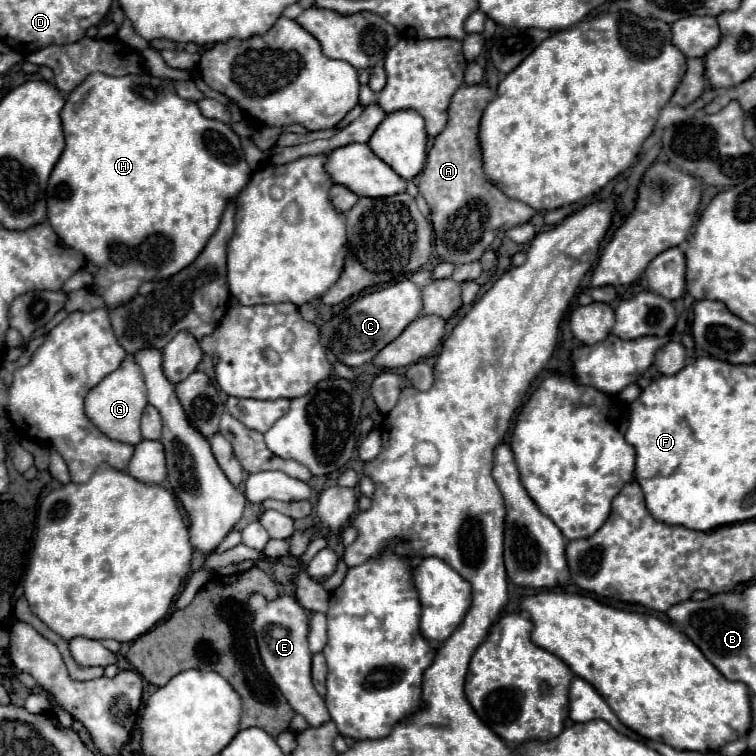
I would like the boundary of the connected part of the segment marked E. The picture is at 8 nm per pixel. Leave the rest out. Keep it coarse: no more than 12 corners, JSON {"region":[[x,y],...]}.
{"region":[[292,596],[250,598],[262,662],[292,710],[330,720],[310,676],[308,616]]}

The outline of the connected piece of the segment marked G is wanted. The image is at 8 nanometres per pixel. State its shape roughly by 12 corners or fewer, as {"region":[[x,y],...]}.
{"region":[[126,358],[94,386],[84,410],[108,438],[138,444],[146,400]]}

